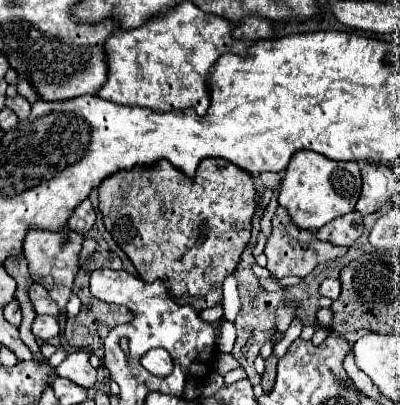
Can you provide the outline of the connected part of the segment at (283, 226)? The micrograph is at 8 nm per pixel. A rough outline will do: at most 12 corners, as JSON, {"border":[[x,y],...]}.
{"border":[[285,208],[271,218],[265,244],[273,278],[305,278],[345,246],[297,228]]}

